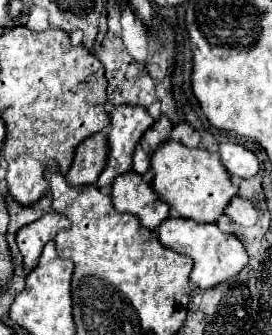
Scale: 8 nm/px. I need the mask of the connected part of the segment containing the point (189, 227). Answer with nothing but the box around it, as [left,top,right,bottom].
[159,218,247,290]

